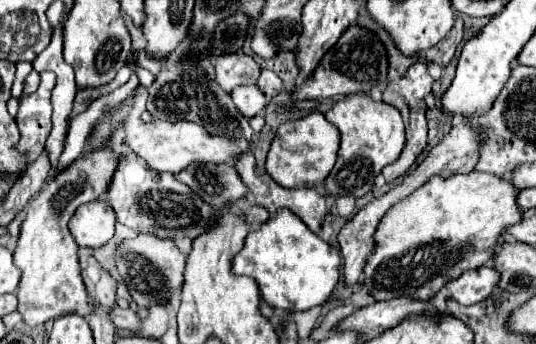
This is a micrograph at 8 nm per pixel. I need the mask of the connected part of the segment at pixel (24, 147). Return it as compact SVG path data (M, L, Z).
M41 72L41 84L37 92L19 98L17 126L21 140L17 148L29 154L29 162L37 158L37 152L45 146L45 140L51 132L51 90L55 86L53 72Z

